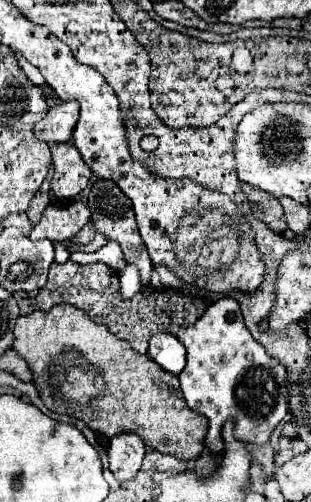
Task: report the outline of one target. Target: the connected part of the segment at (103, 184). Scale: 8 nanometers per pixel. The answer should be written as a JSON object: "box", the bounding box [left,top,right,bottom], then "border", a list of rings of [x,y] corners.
{"box":[87,179,153,287],"border":[[[97,179],[95,185],[93,185],[93,191],[91,191],[89,199],[87,199],[87,205],[91,209],[91,219],[93,219],[95,233],[101,233],[109,241],[117,241],[121,245],[125,261],[139,269],[139,275],[143,279],[143,287],[147,287],[149,281],[151,281],[153,265],[151,265],[151,259],[147,255],[145,243],[143,243],[141,235],[139,235],[139,229],[137,229],[137,223],[135,223],[135,215],[133,215],[133,207],[131,207],[131,201],[127,199],[127,195],[115,183],[111,183],[107,179]]]}

